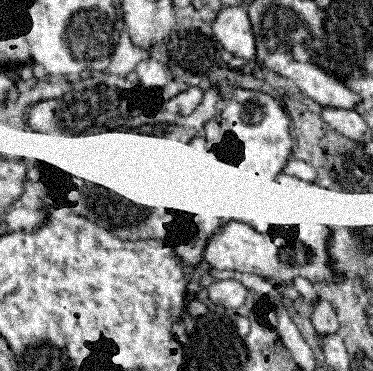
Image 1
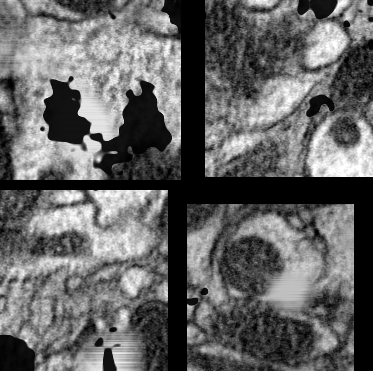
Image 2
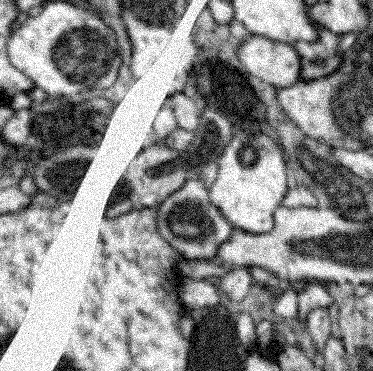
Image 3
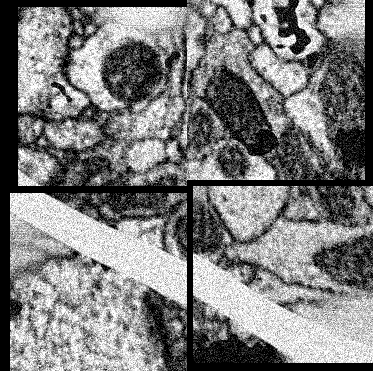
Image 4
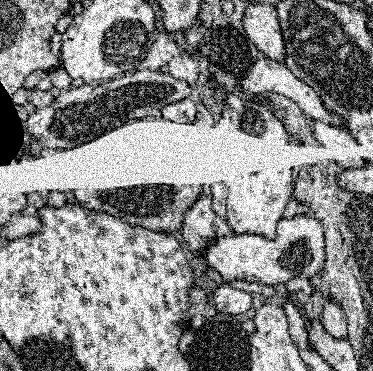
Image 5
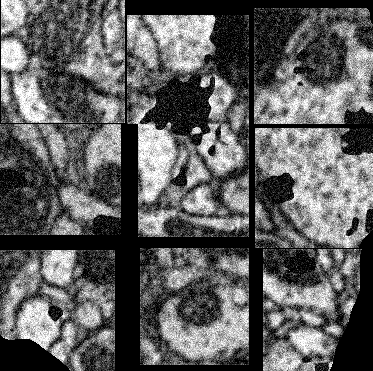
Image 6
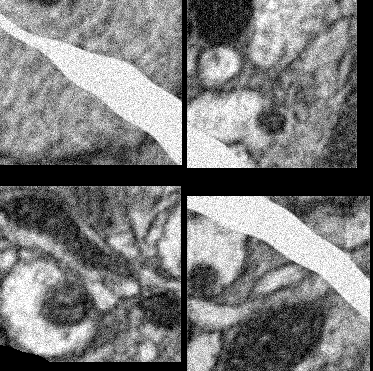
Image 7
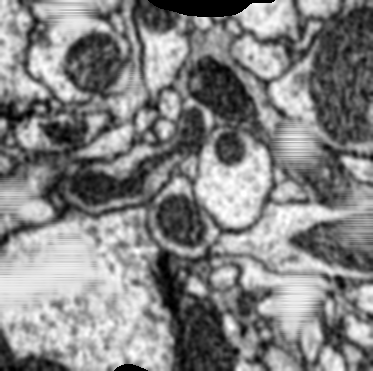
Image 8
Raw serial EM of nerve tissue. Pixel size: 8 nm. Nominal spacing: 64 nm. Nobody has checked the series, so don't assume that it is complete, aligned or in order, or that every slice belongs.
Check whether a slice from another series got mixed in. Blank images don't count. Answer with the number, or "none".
none

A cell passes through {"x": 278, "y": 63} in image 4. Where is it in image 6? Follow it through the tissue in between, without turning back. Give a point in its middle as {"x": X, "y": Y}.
{"x": 60, "y": 254}

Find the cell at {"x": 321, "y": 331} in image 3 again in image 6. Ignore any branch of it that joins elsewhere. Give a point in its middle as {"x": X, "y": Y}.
{"x": 112, "y": 28}

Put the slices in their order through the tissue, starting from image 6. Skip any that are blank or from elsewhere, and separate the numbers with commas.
6, 7, 5, 1, 2, 3, 8, 4

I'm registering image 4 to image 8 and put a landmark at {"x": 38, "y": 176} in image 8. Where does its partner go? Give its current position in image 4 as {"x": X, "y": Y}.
{"x": 68, "y": 178}

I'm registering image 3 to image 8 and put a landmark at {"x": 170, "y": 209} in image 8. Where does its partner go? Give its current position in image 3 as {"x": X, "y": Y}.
{"x": 178, "y": 213}

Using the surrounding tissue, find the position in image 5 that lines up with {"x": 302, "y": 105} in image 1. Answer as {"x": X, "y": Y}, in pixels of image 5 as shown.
{"x": 301, "y": 125}

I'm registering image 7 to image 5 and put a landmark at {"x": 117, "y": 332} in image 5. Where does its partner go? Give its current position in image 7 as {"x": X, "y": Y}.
{"x": 125, "y": 12}

